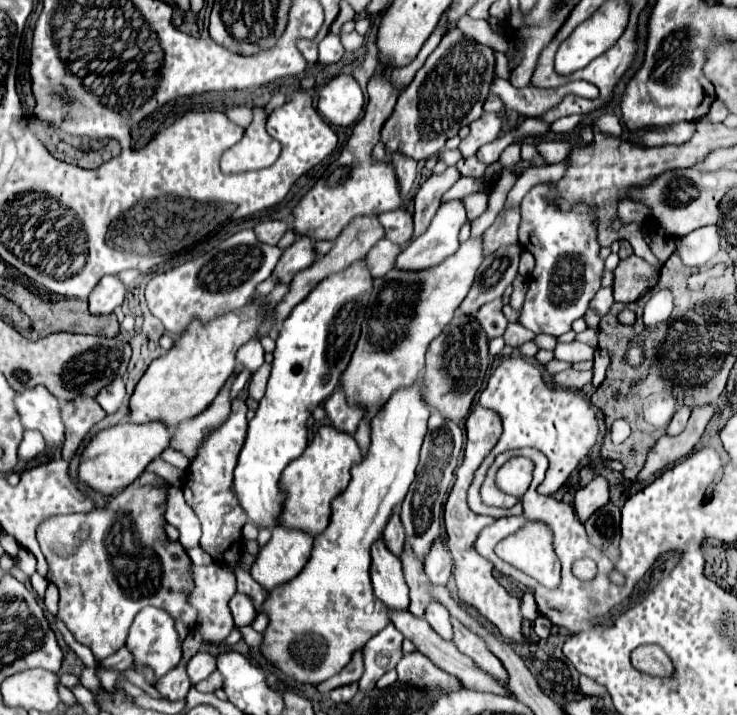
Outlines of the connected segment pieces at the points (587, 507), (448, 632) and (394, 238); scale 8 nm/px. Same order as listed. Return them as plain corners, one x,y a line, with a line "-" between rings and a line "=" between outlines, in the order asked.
595,475
585,487
581,487
575,495
575,513
581,521
585,521
593,511
609,503
609,481
603,475
=
431,601
425,607
425,619
427,623
443,637
443,639
451,639
453,637
453,627
451,627
451,615
447,611
447,607
439,601
=
405,209
379,215
379,223
385,229
385,239
389,239
391,243
403,245
413,235
413,219

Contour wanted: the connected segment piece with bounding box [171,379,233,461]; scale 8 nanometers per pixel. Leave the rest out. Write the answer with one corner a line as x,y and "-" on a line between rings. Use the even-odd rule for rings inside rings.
229,379
229,383
223,387
223,391
217,395
217,399
203,413
177,425
171,447
183,451
189,457
189,461
193,459
193,455
201,443
201,435
205,435
205,431
211,431
213,427
217,427
217,423
221,423
221,419
225,419
225,415
229,415
231,383
233,383
233,379

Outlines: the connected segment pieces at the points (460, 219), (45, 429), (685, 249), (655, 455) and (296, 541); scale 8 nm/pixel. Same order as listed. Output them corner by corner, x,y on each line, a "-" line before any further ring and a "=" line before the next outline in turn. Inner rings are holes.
457,199
443,203
427,231
399,253
395,265
401,269
425,269
441,263
445,257
457,251
457,235
465,221
465,209
=
37,385
15,393
13,405
19,413
23,429
37,429
43,435
47,449
63,445
65,425
61,419
61,405
45,387
=
709,225
691,231
685,237
677,237
677,255
687,267
701,267
709,263
721,249
721,227
=
713,405
695,407
683,433
679,433
675,437
663,435
655,443
655,447
649,451
647,463
645,463
643,471
639,473
637,481
647,481
649,483
657,471
663,471
663,469
675,465
679,459
683,459
697,445
697,441
703,435
709,419
713,417
713,413
715,413
=
277,527
269,543
259,551
251,575
267,591
291,581
309,561
315,537
301,529

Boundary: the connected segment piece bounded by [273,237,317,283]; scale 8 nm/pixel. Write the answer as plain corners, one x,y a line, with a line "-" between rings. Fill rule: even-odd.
297,237
295,243
283,251
273,273
279,277
281,283
291,283
293,277
299,271
311,267
315,259
317,259
317,251
313,241
309,237

